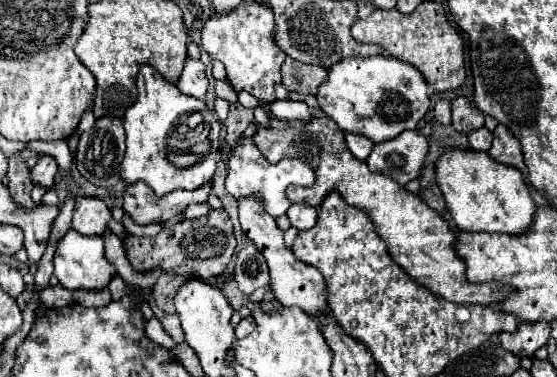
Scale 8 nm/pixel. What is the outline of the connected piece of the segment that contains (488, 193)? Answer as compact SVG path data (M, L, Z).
M447 150L437 164L437 184L459 230L521 236L527 234L533 224L537 204L521 172L491 160L485 152Z

